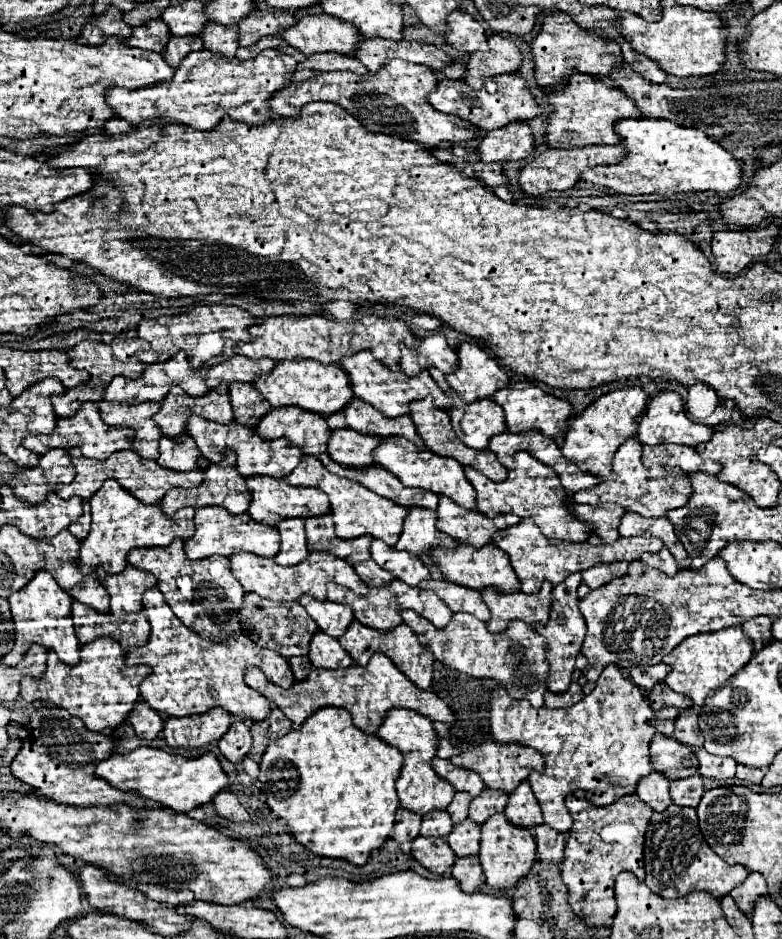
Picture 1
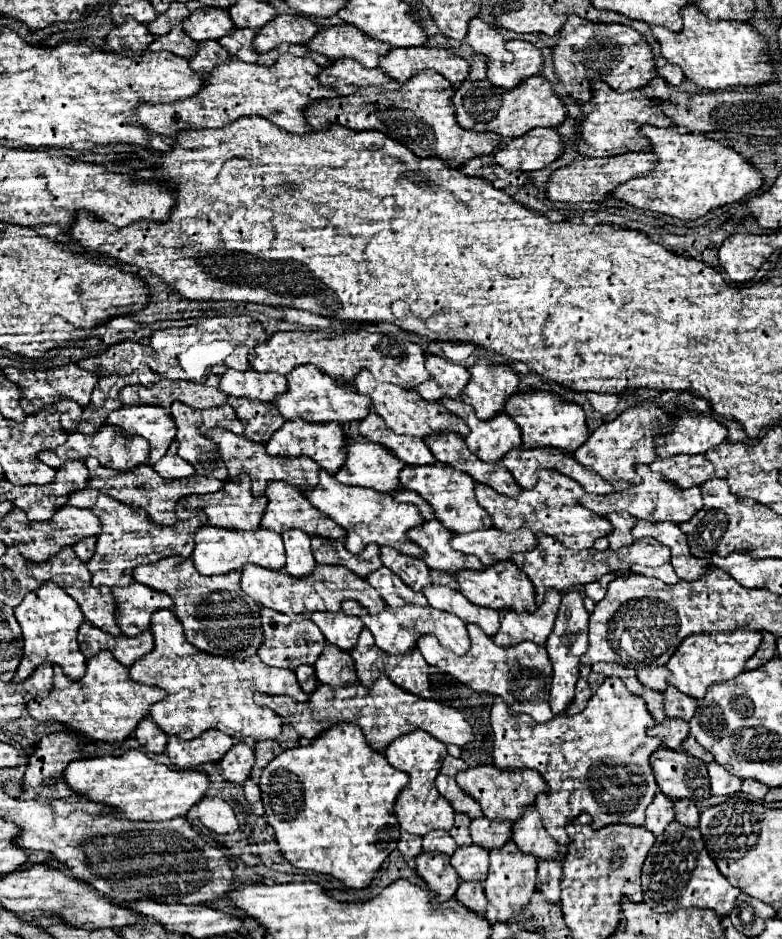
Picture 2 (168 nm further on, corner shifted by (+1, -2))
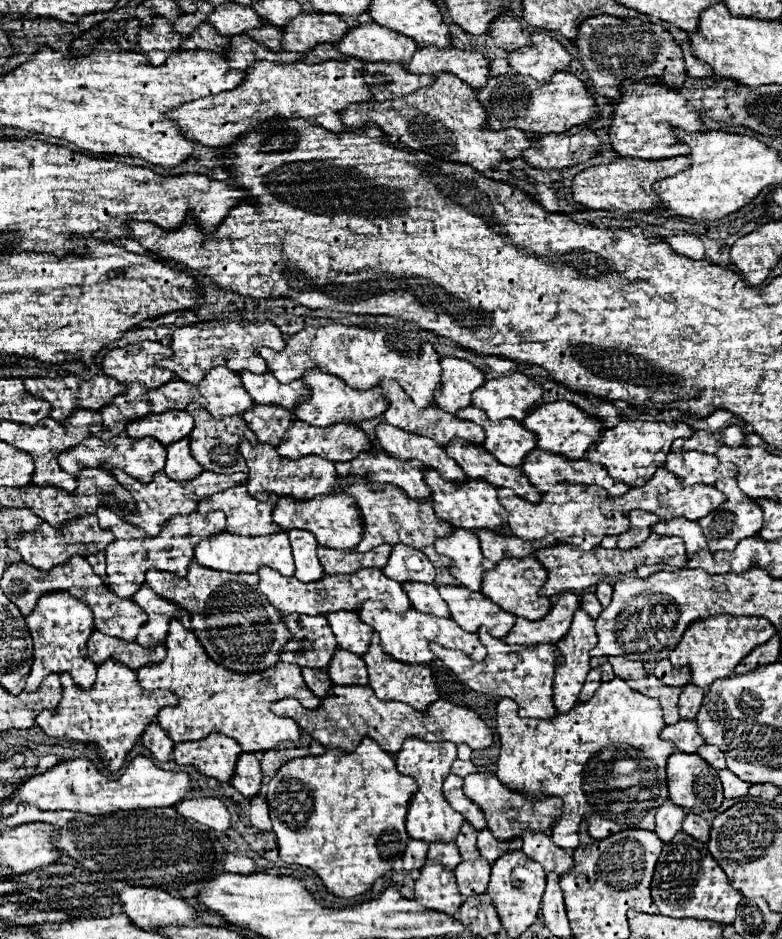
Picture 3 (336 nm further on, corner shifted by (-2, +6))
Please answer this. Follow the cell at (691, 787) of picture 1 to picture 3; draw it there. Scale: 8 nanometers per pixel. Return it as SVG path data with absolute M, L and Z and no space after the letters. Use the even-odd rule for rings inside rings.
M686 813L684 821L682 821L682 829L684 829L688 835L696 837L698 841L704 841L704 843L708 841L710 825L708 825L708 821L706 821L704 817L700 817L698 813Z

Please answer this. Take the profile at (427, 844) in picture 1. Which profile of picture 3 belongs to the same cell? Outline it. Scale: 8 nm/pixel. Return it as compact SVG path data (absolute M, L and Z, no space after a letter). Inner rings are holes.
M430 859L418 873L420 875L416 879L416 901L420 901L428 909L456 915L456 909L462 905L464 897L458 891L454 873L438 861Z

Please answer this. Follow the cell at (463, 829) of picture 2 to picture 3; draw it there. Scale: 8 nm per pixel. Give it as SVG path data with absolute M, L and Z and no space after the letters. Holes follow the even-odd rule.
M462 825L456 841L454 841L462 853L462 859L476 859L480 857L480 851L476 847L476 829L472 825Z

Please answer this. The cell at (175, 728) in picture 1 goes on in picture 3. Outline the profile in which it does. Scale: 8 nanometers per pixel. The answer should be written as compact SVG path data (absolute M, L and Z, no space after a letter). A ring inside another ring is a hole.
M210 733L210 737L200 741L176 743L172 759L180 765L194 765L208 777L230 781L232 767L240 753L240 745L236 745L232 737L226 737L224 733Z

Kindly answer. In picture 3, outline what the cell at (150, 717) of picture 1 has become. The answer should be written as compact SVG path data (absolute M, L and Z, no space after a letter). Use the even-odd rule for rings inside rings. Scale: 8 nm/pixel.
M152 721L148 725L148 729L142 733L142 743L148 747L148 751L160 761L168 761L170 753L172 753L172 747L174 747L174 741L168 737L168 733L164 733L164 729Z

